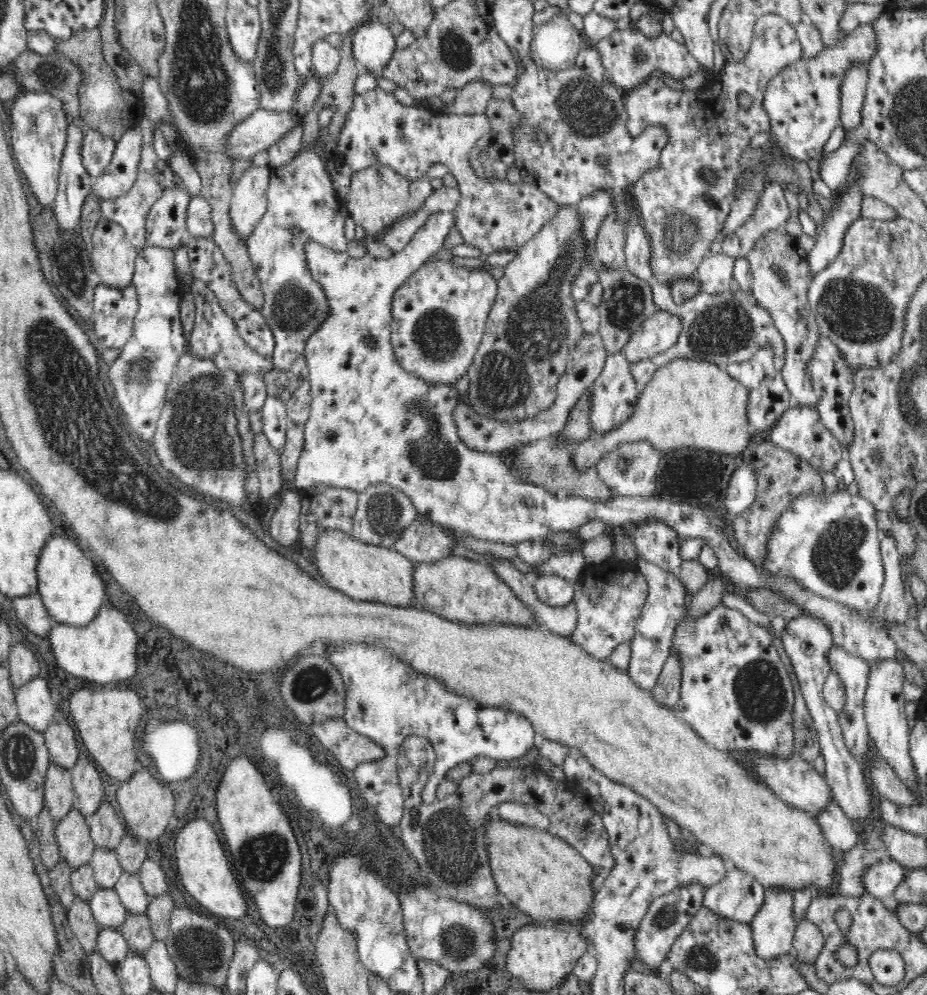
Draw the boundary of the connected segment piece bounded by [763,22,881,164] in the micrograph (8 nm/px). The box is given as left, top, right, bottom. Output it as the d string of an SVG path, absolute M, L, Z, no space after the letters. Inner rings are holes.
M871 22L847 32L846 36L840 45L832 49L824 47L814 58L800 58L768 81L763 98L764 109L770 117L771 139L764 145L768 157L794 157L808 164L815 164L822 158L824 144L841 124L839 94L845 72L854 63L866 63L869 67L881 48L879 34Z

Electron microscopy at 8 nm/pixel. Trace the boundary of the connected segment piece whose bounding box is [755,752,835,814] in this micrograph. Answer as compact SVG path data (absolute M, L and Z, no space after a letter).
M759 752L755 764L759 774L763 776L763 782L767 784L766 788L789 805L816 814L826 812L834 804L835 796L832 788L828 787L826 776L820 776L812 762L800 757L793 757L792 760L766 759L764 754Z

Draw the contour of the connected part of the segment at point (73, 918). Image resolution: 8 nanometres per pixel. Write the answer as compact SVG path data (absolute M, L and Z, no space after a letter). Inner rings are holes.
M76 897L67 910L68 924L86 954L96 950L99 926L90 909L89 901Z

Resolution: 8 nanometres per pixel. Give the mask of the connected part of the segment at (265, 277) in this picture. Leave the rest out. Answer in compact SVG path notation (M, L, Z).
M316 140L313 149L300 150L291 161L272 169L266 212L246 244L249 260L264 292L264 306L260 312L273 332L273 364L280 371L290 370L300 355L304 355L305 342L316 332L328 311L324 289L308 269L306 247L314 242L325 249L345 252L348 242L344 228L345 203L334 195L332 176L326 172L317 146Z

